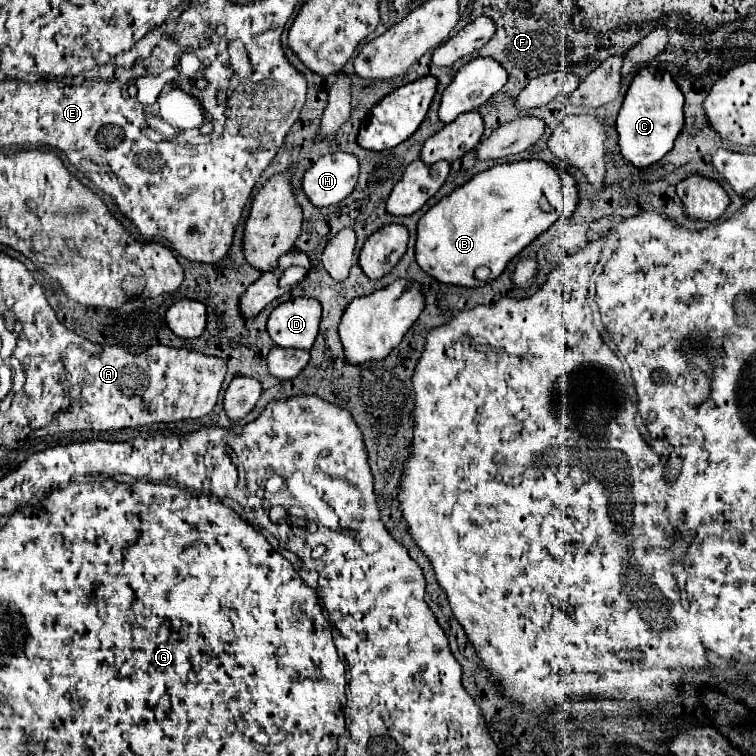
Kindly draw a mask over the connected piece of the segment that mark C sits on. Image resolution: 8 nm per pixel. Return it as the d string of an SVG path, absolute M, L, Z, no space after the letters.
M653 66L641 68L629 84L617 116L619 148L623 158L637 168L645 168L669 154L677 136L683 130L683 102L683 92L669 72Z

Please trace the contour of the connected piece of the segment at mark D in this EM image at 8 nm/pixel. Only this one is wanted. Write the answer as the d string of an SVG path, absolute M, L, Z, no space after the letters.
M291 298L269 316L267 332L277 346L309 350L317 338L321 304L315 298Z

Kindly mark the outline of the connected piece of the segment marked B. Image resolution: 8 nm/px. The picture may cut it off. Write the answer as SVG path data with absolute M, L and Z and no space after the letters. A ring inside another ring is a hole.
M543 160L495 164L475 174L469 182L425 212L419 220L415 258L419 266L439 282L475 288L479 286L475 276L479 266L487 266L491 270L489 280L495 280L511 258L543 234L562 214L573 216L577 204L577 180L569 174L561 178L561 170L555 164ZM543 198L549 202L550 212L543 212Z

